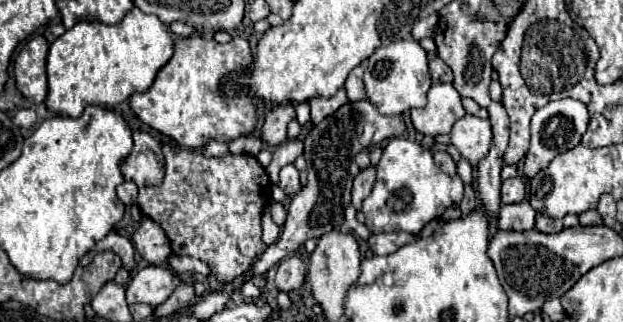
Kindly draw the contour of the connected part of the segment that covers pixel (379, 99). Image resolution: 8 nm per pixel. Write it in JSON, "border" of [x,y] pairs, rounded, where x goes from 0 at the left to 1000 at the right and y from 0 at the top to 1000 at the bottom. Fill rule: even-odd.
{"border":[[[647,121],[608,146],[586,196],[586,283],[589,307],[605,332],[612,357],[640,357],[663,332],[685,320],[685,283],[692,270],[692,233],[685,214],[685,165],[666,121]]]}

